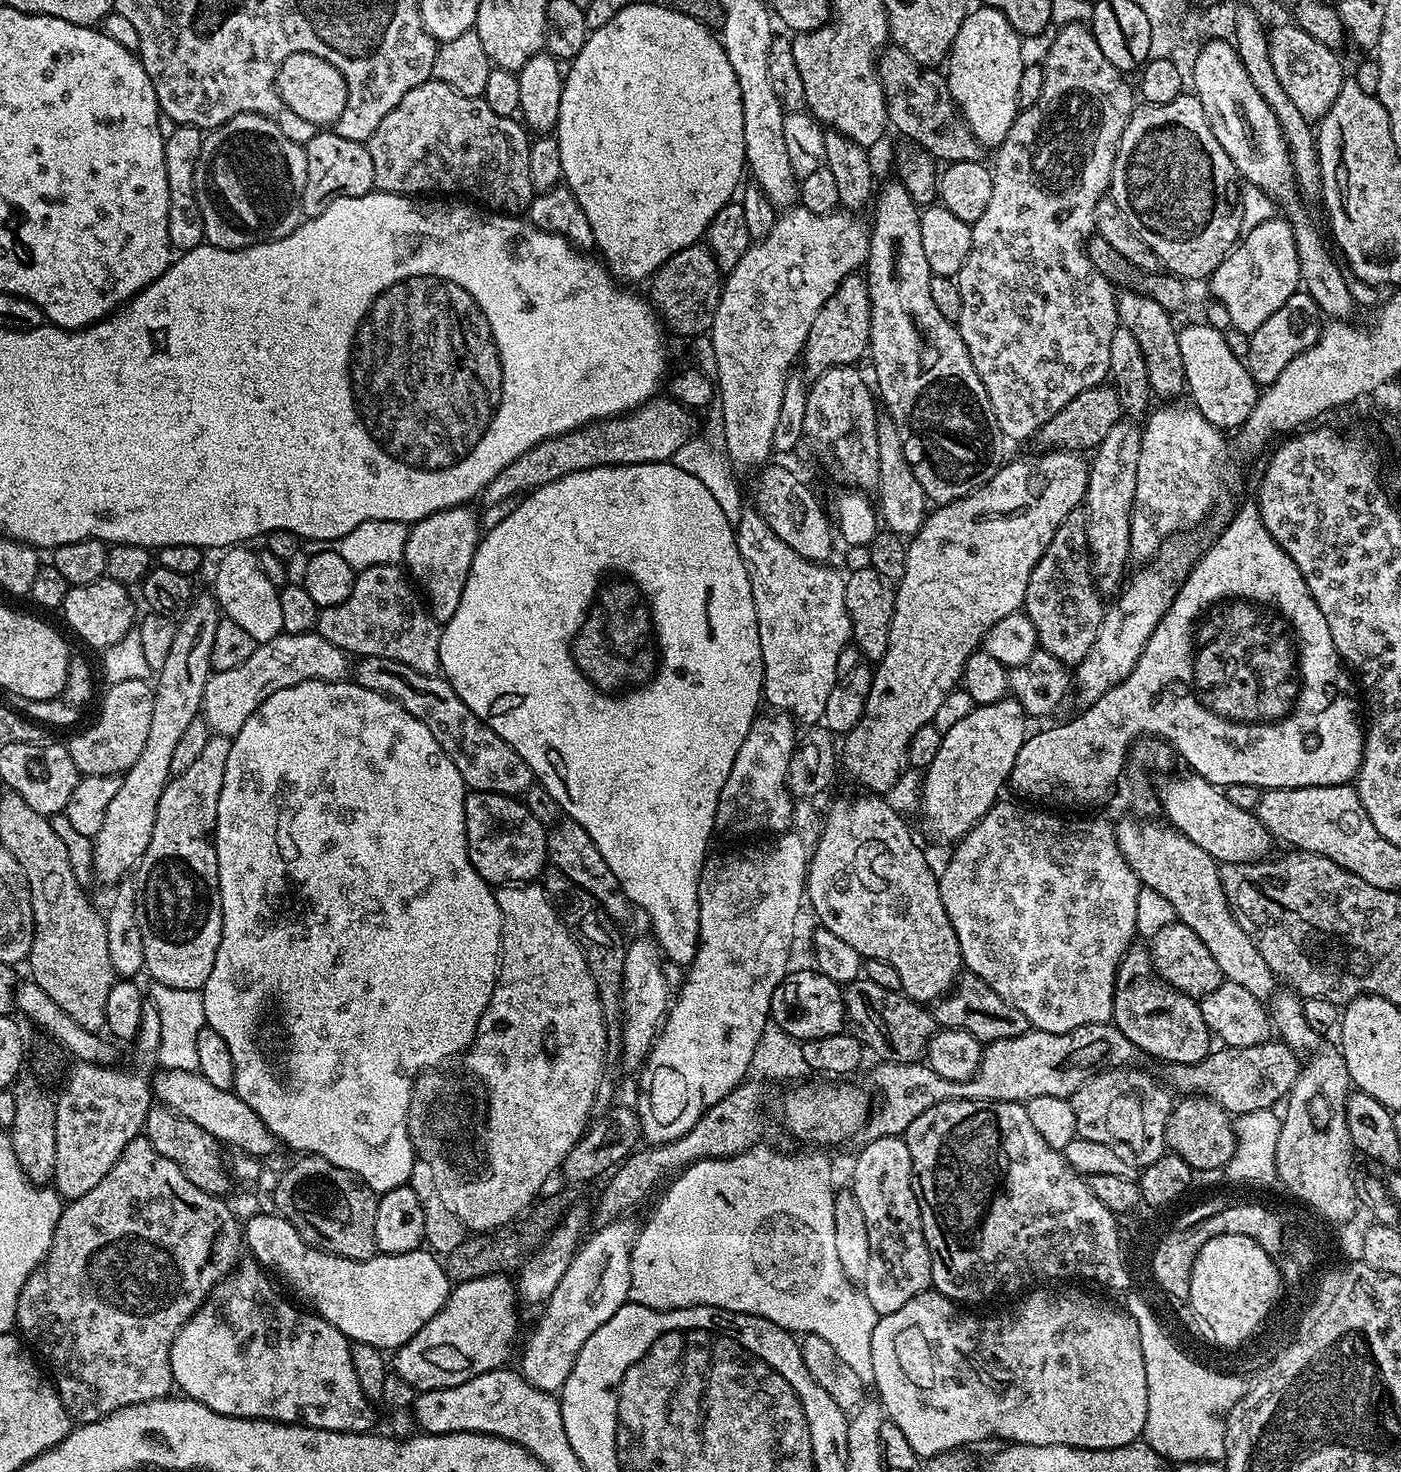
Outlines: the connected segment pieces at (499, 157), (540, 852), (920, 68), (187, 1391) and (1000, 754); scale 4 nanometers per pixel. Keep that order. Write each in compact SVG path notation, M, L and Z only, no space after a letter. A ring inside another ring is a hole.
M435 78L427 80L422 86L414 86L414 90L410 90L410 94L406 94L406 98L402 98L402 102L398 102L398 106L394 106L394 110L390 110L390 114L386 114L386 118L382 118L382 122L378 122L378 130L374 130L374 134L366 143L370 154L370 162L374 162L374 188L378 192L393 192L396 196L407 196L409 198L416 198L421 194L460 194L456 192L468 192L469 198L467 197L467 199L469 201L477 200L478 203L485 204L488 207L485 209L496 214L527 213L534 195L530 182L529 129L519 119L494 114L494 110L490 110L490 106L486 106L486 102L481 97L458 94L453 88L446 86L441 80Z
M469 791L464 798L464 821L470 862L487 884L503 886L535 881L549 863L545 825L534 818L527 803L515 796Z
M888 46L881 51L876 62L876 73L882 82L889 125L893 129L896 127L906 139L913 140L916 143L913 145L927 152L933 161L983 161L985 145L974 139L948 92L947 79L936 72L939 71L935 67L920 64L901 48Z
M248 1258L243 1261L229 1276L224 1277L215 1290L206 1297L203 1306L184 1323L182 1330L174 1338L170 1350L170 1366L175 1387L187 1399L202 1402L202 1406L210 1406L223 1416L246 1418L247 1420L275 1420L278 1424L304 1424L307 1428L321 1428L335 1432L370 1432L377 1426L376 1412L373 1401L362 1394L362 1386L358 1386L358 1374L354 1374L354 1362L348 1337L342 1335L330 1322L326 1322L315 1311L303 1312L295 1308L288 1300L280 1297L280 1292L268 1281L269 1273L255 1260Z
M1005 698L989 704L977 704L972 707L966 718L954 722L950 730L943 732L942 746L938 746L938 755L923 773L924 789L920 792L920 812L924 815L924 824L936 840L959 842L965 834L1001 799L1000 791L1009 783L1014 758L1022 750L1025 740L1030 735L1029 717L1023 706L1015 698Z

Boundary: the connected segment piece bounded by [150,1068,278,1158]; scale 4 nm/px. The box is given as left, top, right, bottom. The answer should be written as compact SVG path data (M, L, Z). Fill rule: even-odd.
M165 1068L157 1073L150 1080L153 1097L170 1110L182 1114L182 1118L198 1122L198 1126L202 1126L206 1134L219 1140L221 1145L233 1144L236 1150L257 1158L265 1158L264 1156L278 1148L276 1137L268 1133L262 1118L258 1118L258 1114L254 1114L254 1110L250 1110L250 1106L246 1106L246 1102L242 1102L242 1098L238 1098L235 1091L227 1092L218 1090L218 1086L210 1086L210 1082L206 1082L206 1078L202 1078L199 1071Z

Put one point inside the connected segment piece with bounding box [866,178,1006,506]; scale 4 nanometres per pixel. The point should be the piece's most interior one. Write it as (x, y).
(924, 373)

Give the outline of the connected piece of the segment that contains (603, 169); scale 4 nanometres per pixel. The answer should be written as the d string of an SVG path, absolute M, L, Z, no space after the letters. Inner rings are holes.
M638 2L634 6L626 6L626 10L618 10L618 14L614 14L614 18L606 22L606 26L591 29L582 50L578 50L576 57L567 65L562 106L558 106L558 122L554 129L558 150L562 154L563 183L574 194L574 198L578 198L582 214L586 214L590 230L594 230L596 248L601 252L599 255L617 281L647 281L669 258L678 254L678 250L686 250L686 246L697 243L707 233L708 223L712 221L714 214L718 214L722 206L733 203L741 187L740 175L745 175L746 172L742 90L738 90L738 78L734 74L734 66L730 66L730 58L726 58L723 43L712 36L715 35L694 22L694 18L686 18L686 14L677 12L671 6L663 8L660 4Z

